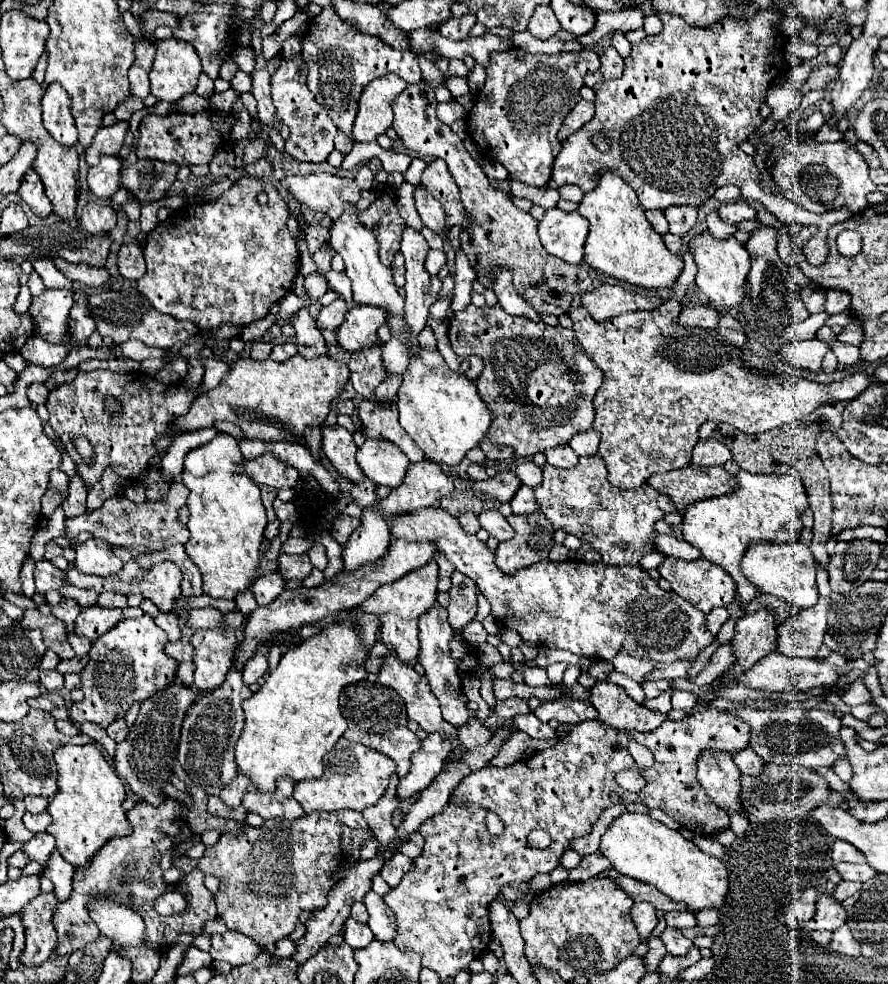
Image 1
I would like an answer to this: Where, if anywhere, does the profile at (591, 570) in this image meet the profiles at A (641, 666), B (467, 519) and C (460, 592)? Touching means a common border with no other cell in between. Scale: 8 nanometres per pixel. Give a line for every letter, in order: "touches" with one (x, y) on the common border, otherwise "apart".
A: touches (632, 655)
B: touches (464, 529)
C: touches (468, 577)

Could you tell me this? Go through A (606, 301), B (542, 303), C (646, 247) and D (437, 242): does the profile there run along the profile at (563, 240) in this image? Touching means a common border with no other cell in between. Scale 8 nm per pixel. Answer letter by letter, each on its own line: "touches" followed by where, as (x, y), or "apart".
A: apart
B: touches (549, 253)
C: touches (587, 233)
D: apart

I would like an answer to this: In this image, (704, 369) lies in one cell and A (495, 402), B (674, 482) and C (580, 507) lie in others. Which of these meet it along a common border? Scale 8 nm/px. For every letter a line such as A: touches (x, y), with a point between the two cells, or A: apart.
A: touches (597, 366)
B: touches (667, 472)
C: touches (608, 478)

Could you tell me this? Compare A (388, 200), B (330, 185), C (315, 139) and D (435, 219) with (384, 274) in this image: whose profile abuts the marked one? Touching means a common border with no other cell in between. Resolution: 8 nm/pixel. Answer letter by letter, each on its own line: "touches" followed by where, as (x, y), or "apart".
A: touches (376, 241)
B: touches (344, 210)
C: apart
D: apart

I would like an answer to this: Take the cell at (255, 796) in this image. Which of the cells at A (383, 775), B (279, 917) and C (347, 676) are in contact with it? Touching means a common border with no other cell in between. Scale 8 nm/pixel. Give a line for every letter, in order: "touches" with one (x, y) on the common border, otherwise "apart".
A: touches (296, 799)
B: touches (285, 820)
C: touches (274, 784)

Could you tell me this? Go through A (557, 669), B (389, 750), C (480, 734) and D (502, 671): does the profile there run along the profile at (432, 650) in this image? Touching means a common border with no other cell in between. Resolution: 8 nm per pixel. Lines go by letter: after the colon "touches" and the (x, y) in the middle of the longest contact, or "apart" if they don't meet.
A: apart
B: apart
C: touches (465, 723)
D: apart

